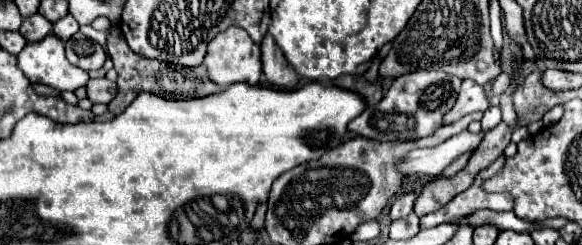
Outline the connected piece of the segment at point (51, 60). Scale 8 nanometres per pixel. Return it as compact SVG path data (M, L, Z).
M47 35L37 43L27 43L17 55L17 61L31 83L43 83L57 91L75 91L89 79L83 69L67 61L63 41L55 35Z

